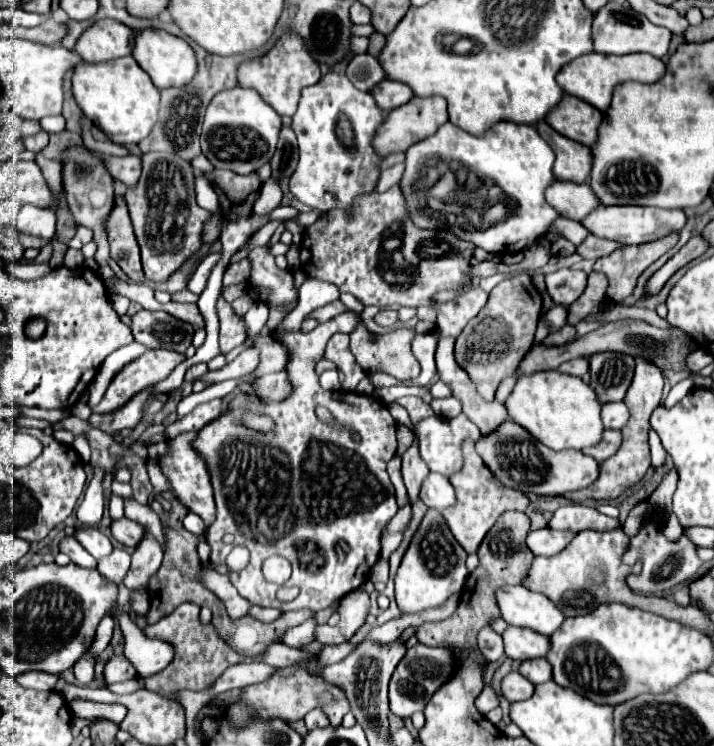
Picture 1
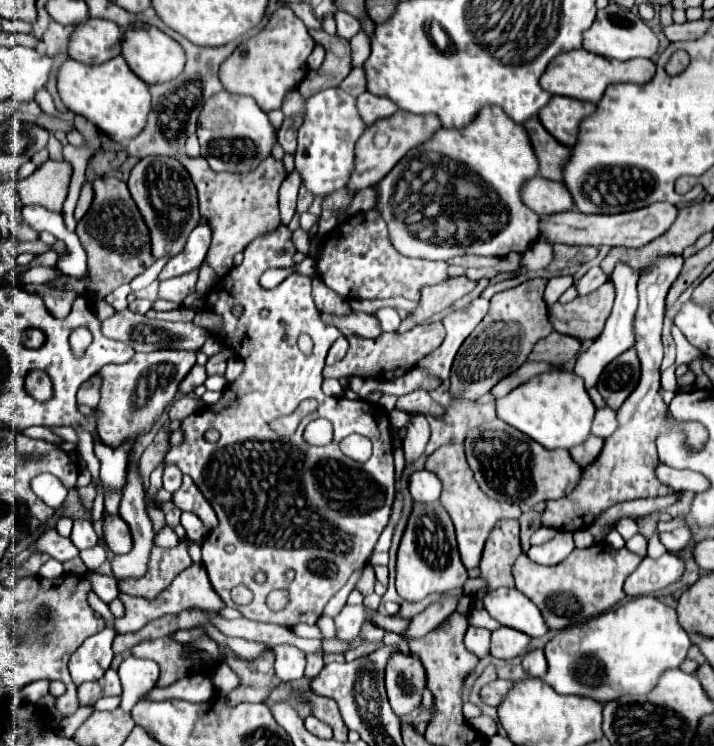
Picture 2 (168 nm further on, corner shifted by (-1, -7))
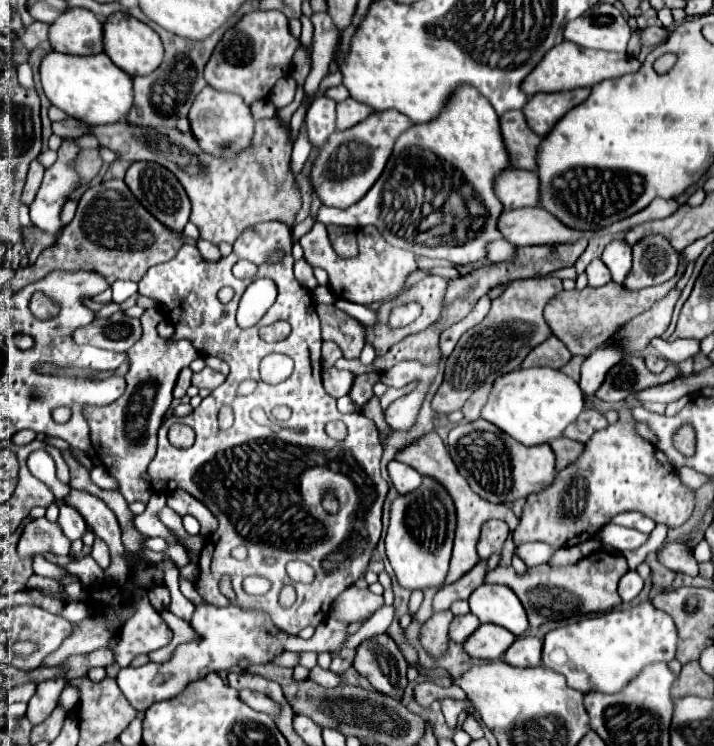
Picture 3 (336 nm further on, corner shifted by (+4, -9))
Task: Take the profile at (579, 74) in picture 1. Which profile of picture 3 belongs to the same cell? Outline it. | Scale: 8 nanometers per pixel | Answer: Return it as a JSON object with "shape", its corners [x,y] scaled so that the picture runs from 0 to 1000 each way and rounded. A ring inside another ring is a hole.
{"shape":[[[790,55],[779,63],[773,63],[773,68],[768,68],[768,74],[751,87],[751,95],[745,95],[745,101],[739,101],[739,106],[734,106],[731,117],[739,130],[751,127],[751,125],[801,122],[801,119],[812,119],[812,117],[829,117],[846,106],[860,106],[860,103],[871,103],[880,98],[891,98],[896,90],[899,90],[899,84],[882,74],[815,66],[798,55]]]}

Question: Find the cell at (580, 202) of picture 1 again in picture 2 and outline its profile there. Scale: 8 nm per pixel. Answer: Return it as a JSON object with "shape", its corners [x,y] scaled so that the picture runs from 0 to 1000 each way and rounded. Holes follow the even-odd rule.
{"shape":[[[758,235],[738,240],[730,251],[730,269],[752,288],[769,288],[803,280],[803,269],[789,245],[769,243]]]}

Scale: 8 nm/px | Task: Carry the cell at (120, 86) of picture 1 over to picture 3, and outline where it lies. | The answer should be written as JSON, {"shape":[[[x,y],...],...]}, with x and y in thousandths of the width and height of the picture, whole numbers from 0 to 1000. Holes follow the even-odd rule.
{"shape":[[[73,68],[59,79],[56,109],[73,141],[123,168],[151,168],[174,162],[179,149],[185,146],[185,127],[188,127],[185,103],[179,103],[171,92],[165,92],[151,79],[148,71],[109,76]]]}

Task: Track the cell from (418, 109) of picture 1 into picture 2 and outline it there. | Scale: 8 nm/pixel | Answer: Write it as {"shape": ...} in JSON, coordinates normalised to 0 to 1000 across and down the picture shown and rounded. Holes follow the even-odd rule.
{"shape":[[[556,149],[548,157],[539,157],[534,162],[525,162],[525,168],[517,168],[497,194],[497,227],[489,237],[486,256],[494,261],[494,259],[514,253],[514,251],[525,248],[528,243],[534,243],[534,237],[539,237],[539,232],[545,232],[550,227],[550,221],[573,200],[590,194],[590,189],[598,189],[615,170],[618,170],[618,165],[612,162],[609,154],[581,154],[581,151],[570,151],[570,149]]]}

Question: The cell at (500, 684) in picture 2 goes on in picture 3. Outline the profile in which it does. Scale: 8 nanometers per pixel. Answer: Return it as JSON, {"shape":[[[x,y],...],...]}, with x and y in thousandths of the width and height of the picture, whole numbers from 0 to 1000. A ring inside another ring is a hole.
{"shape":[[[622,937],[622,940],[616,940],[616,942],[619,942],[619,953],[622,953],[622,961],[625,961],[625,969],[627,969],[630,975],[636,975],[639,958],[644,958],[644,956],[658,956],[658,958],[664,958],[664,956],[667,956],[667,950],[661,948],[661,940],[658,940],[658,937],[653,937],[653,940]]]}

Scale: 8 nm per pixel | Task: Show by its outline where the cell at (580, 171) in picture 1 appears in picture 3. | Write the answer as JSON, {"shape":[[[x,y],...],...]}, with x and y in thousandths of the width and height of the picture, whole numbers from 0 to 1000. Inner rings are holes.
{"shape":[[[711,149],[700,157],[703,184],[714,205],[714,216],[720,224],[751,229],[751,208],[759,186],[739,170],[731,149]]]}

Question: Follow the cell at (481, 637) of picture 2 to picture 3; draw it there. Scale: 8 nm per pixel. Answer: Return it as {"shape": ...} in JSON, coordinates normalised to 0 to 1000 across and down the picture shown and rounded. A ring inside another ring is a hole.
{"shape":[[[661,822],[647,824],[647,827],[636,827],[636,832],[630,838],[630,857],[647,865],[669,840],[672,840],[672,832]]]}

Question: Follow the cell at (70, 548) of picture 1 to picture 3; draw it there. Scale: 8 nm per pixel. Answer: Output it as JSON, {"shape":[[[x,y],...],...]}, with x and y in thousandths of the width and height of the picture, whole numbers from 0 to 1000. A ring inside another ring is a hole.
{"shape":[[[56,693],[36,701],[25,728],[25,744],[34,749],[45,749],[48,744],[62,741],[95,744],[98,725],[90,720],[87,709],[78,701],[70,701],[64,693]]]}

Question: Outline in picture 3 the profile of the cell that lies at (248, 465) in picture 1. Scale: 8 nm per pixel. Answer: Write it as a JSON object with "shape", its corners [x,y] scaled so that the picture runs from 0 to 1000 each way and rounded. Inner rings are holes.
{"shape":[[[375,296],[345,307],[328,326],[325,342],[311,345],[305,353],[283,353],[277,334],[258,326],[244,347],[207,361],[193,385],[196,395],[216,398],[227,406],[227,417],[246,438],[246,454],[255,449],[255,454],[263,454],[277,473],[305,476],[325,497],[314,513],[286,532],[266,556],[255,562],[235,559],[227,567],[221,578],[221,607],[204,634],[204,645],[213,647],[216,658],[232,658],[235,645],[241,645],[246,653],[263,658],[286,674],[308,701],[308,709],[291,720],[286,739],[280,739],[280,773],[275,779],[275,792],[286,800],[286,806],[303,814],[317,814],[322,806],[308,792],[308,779],[319,771],[336,814],[370,819],[381,832],[387,832],[387,840],[406,851],[417,851],[426,840],[443,840],[451,835],[468,803],[513,765],[535,714],[535,677],[543,664],[543,647],[532,631],[535,594],[524,564],[507,554],[479,556],[471,548],[471,535],[462,532],[451,516],[451,441],[434,390],[415,377],[409,355],[406,304],[392,296]],[[381,334],[398,336],[395,353],[373,353]],[[333,347],[359,353],[359,371],[375,371],[387,381],[387,406],[367,428],[373,428],[373,436],[387,428],[401,428],[409,436],[403,454],[373,460],[361,452],[364,436],[350,441],[333,438],[333,403],[350,379],[350,374],[331,374],[325,369],[325,355]],[[314,382],[328,387],[328,401],[319,409],[311,409],[305,401],[305,390]],[[431,457],[440,457],[440,473],[434,471]],[[375,473],[398,473],[412,481],[412,500],[389,516],[367,513],[361,500],[364,479]],[[314,543],[328,551],[328,567],[319,575],[305,572],[305,554]],[[392,543],[406,548],[406,559],[401,564],[387,562],[381,554],[384,546]],[[468,562],[476,562],[487,572],[487,583],[479,591],[462,588],[454,578],[457,567]],[[249,564],[275,578],[275,594],[263,602],[238,599],[235,575]],[[373,588],[375,597],[336,599]],[[462,658],[476,672],[471,690],[459,690],[451,680],[451,669]],[[333,731],[347,739],[339,752],[325,747],[325,736]],[[373,749],[384,749],[387,755],[373,757]],[[409,749],[429,752],[437,763],[445,763],[445,768],[431,784],[412,782],[417,795],[415,808],[406,816],[392,816],[389,792],[406,782],[398,760]],[[347,771],[375,773],[381,779],[378,792],[367,800],[339,795],[339,776]]]}

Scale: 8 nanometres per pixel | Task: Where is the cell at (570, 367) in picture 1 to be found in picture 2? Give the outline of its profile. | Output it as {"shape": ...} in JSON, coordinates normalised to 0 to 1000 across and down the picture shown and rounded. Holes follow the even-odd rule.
{"shape":[[[864,353],[864,361],[859,361],[859,366],[856,366],[856,377],[859,377],[861,393],[864,393],[859,420],[856,420],[856,425],[850,428],[850,436],[847,436],[845,446],[828,460],[828,465],[825,465],[819,473],[814,473],[814,476],[808,479],[808,487],[805,487],[805,500],[808,500],[811,505],[817,505],[822,521],[833,519],[842,497],[845,497],[859,481],[864,481],[870,473],[875,473],[878,468],[884,468],[887,460],[889,460],[887,428],[889,428],[889,420],[892,420],[892,406],[895,406],[895,401],[892,401],[895,363],[887,361],[887,358],[881,358],[878,353]]]}

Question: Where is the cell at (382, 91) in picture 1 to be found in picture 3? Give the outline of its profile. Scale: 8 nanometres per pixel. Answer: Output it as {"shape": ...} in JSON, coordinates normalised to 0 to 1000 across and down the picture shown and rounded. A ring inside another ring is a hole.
{"shape":[[[490,130],[490,133],[485,133],[485,135],[479,135],[479,138],[473,138],[473,141],[471,141],[471,149],[473,149],[471,168],[473,168],[473,173],[476,173],[476,176],[490,173],[490,170],[496,170],[496,168],[507,165],[515,154],[521,154],[521,151],[524,151],[524,146],[521,146],[521,143],[507,141],[504,135],[499,135],[499,133],[493,133],[493,130]]]}

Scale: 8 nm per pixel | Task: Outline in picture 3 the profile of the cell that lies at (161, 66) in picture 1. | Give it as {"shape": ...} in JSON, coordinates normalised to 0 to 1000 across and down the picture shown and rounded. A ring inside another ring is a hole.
{"shape":[[[160,17],[146,31],[146,71],[151,71],[157,84],[176,95],[182,103],[218,95],[230,79],[230,63],[221,44],[179,17]]]}

